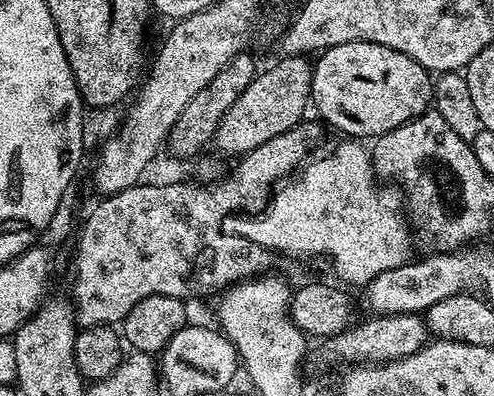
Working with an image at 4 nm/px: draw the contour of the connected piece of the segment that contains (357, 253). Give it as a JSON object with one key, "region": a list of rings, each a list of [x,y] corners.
{"region":[[[342,141],[346,142],[340,143],[335,150],[330,150],[319,158],[311,157],[293,177],[283,181],[273,191],[268,205],[257,216],[239,217],[242,219],[235,224],[233,233],[241,236],[247,243],[261,246],[267,252],[279,250],[294,258],[327,258],[334,265],[335,272],[343,278],[343,283],[351,282],[362,288],[382,272],[400,268],[411,261],[412,255],[406,247],[410,242],[411,227],[404,213],[403,195],[393,185],[379,184],[376,181],[371,151],[367,147],[365,150],[361,141]]]}

